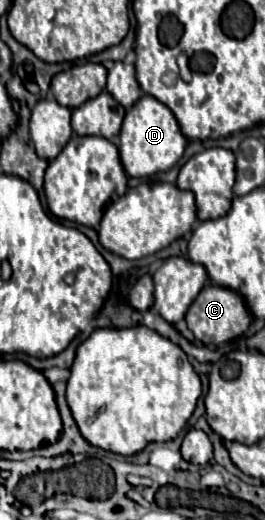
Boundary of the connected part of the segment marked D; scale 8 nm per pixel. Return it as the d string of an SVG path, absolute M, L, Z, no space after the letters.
M140 97L132 109L126 111L120 129L120 161L130 177L148 177L160 171L168 171L184 155L186 137L182 135L172 111L154 97Z

